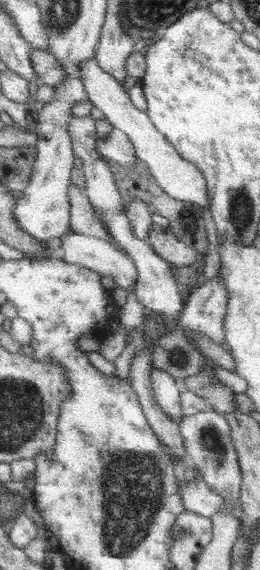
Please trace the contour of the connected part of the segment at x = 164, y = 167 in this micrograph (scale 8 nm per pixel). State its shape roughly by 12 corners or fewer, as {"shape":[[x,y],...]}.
{"shape":[[96,59],[83,63],[91,100],[130,136],[172,197],[211,208],[206,174]]}

